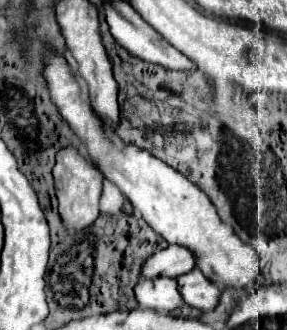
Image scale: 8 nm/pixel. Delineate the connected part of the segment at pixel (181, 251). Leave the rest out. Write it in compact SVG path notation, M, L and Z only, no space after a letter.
M170 245L154 253L154 257L150 257L142 267L142 273L146 277L156 277L156 275L178 277L190 273L194 267L196 267L196 257L190 249L186 249L184 245Z

